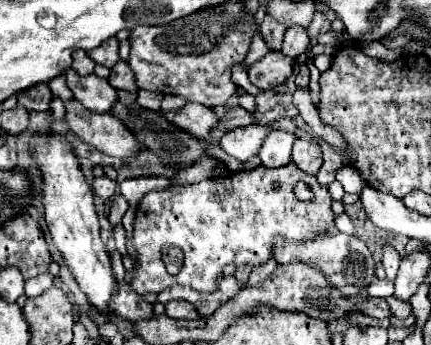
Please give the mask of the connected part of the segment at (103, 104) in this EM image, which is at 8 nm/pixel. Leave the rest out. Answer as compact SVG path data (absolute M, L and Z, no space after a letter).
M67 70L67 86L73 92L75 100L85 104L91 112L109 112L113 102L117 100L117 90L97 74L79 76L75 70Z

